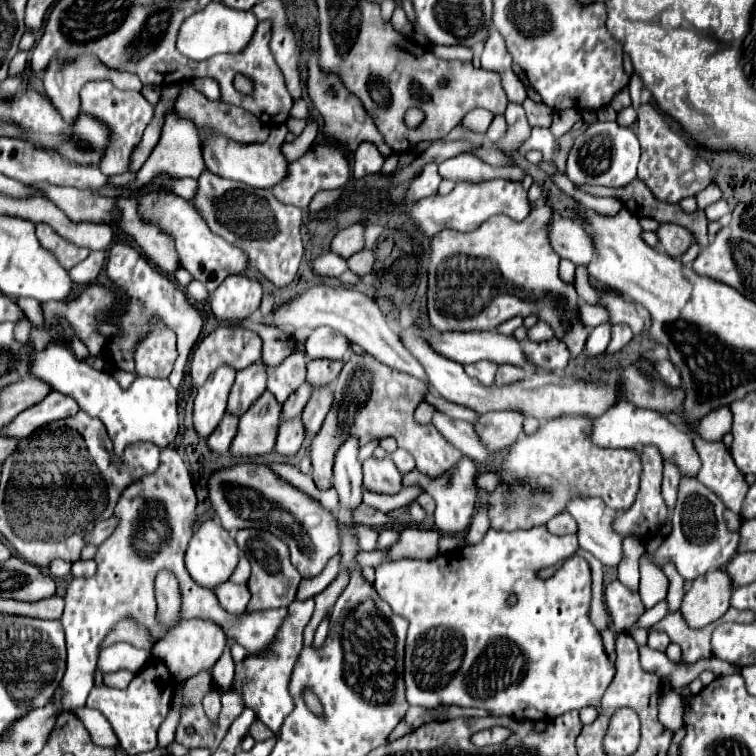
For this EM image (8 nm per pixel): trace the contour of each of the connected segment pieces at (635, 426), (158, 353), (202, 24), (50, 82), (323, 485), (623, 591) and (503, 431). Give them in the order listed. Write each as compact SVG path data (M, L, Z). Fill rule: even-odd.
M626 401L616 403L602 417L594 419L592 441L602 447L634 447L634 441L640 443L638 447L656 445L664 459L672 459L680 467L682 475L696 475L700 469L698 453L694 451L692 439L686 431L674 427L664 415L650 409L636 409L632 403L626 403Z
M156 325L136 349L136 371L115 370L113 377L122 387L128 387L136 377L166 379L174 367L176 355L176 335L170 329Z
M212 1L206 9L200 13L194 13L194 17L188 17L180 31L178 31L178 41L176 47L182 55L194 59L194 61L204 61L210 59L212 55L218 53L236 53L244 47L244 43L250 41L252 33L256 29L256 19L252 13L244 13L238 9L232 9L220 1Z
M82 55L78 59L70 59L70 61L56 61L56 57L50 61L50 65L44 69L42 73L42 81L44 81L44 89L46 89L46 95L50 97L50 101L56 105L56 109L60 109L62 117L66 121L74 121L76 115L80 113L80 87L86 83L86 81L92 81L92 79L108 79L112 81L118 89L121 90L135 90L140 91L142 83L136 75L124 71L120 73L118 69L108 69L104 63L100 63L94 55Z
M352 351L340 377L332 383L332 389L334 389L332 409L326 415L322 429L314 437L310 451L314 483L320 489L328 489L332 485L332 453L336 451L336 445L340 445L340 441L344 441L344 437L350 437L352 433L360 437L360 445L368 443L372 437L378 439L394 437L398 441L398 447L410 451L412 457L416 459L418 469L430 477L446 473L462 457L460 449L454 449L450 441L444 441L444 435L434 425L420 425L414 419L416 407L424 401L428 393L428 385L422 383L420 379L380 363L370 353Z
M618 579L608 583L604 597L606 597L608 613L610 613L610 627L618 633L630 631L638 623L642 613L646 611L640 599L640 593L628 589Z
M518 409L490 411L480 415L476 431L492 451L498 451L502 447L510 447L520 437L524 417L526 415L520 413Z

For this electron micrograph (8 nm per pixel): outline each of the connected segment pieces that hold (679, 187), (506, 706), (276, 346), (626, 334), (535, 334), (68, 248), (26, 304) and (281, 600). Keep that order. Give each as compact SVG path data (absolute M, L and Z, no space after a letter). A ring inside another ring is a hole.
M642 103L638 111L638 128L636 131L642 157L638 165L638 177L644 179L644 183L652 189L652 193L668 203L678 203L684 197L692 197L700 193L710 181L710 165L702 161L694 149L690 149L676 133L670 131L664 115L656 111L650 103Z
M534 527L530 531L494 531L490 529L486 537L476 545L466 545L462 549L442 553L430 561L416 559L398 559L386 561L376 567L374 589L382 601L386 601L392 611L404 619L408 619L408 639L404 653L404 683L406 683L406 701L410 705L436 707L436 705L460 705L460 707L480 707L492 711L492 715L506 715L514 719L530 719L530 721L550 721L558 715L564 715L572 709L582 709L586 705L596 705L600 709L600 699L614 677L614 663L608 661L608 655L602 647L600 633L588 621L590 607L590 567L588 561L566 561L564 569L558 569L550 579L540 579L540 569L552 565L552 555L572 555L578 551L576 535L552 535L546 527ZM510 597L516 597L516 605L508 605Z
M249 318L231 324L232 327L242 327L256 331L264 343L262 347L262 361L268 367L276 367L284 357L288 357L296 349L296 337L286 333L284 329L264 327L264 323L253 323Z
M620 323L620 325L614 325L612 327L612 341L610 341L610 345L608 345L608 353L616 353L616 351L620 351L628 341L632 339L632 329L630 329L630 325L624 325L624 323Z
M538 321L530 331L528 331L528 339L530 341L546 341L552 337L552 329L548 329L548 325L544 325L542 321Z
M36 223L36 237L40 241L40 245L44 245L50 253L54 253L54 257L60 261L60 265L64 269L74 267L76 263L84 261L88 257L88 249L78 247L74 243L70 243L68 239L60 237L54 229L50 229L50 225L46 223Z
M18 297L16 299L18 307L26 313L26 317L36 325L40 327L44 323L44 317L40 317L40 303L36 299L28 299L28 297Z
M242 529L236 533L236 543L244 557L252 565L252 575L248 581L248 589L252 585L252 597L248 603L248 611L264 611L276 607L288 607L296 599L296 591L300 585L300 573L290 563L288 545L280 541L276 535L262 529Z

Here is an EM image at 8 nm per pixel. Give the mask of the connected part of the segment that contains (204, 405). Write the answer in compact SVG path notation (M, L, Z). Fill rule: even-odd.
M222 365L198 389L194 401L194 427L202 437L208 437L220 423L220 417L226 413L226 401L234 377L236 371L228 365Z

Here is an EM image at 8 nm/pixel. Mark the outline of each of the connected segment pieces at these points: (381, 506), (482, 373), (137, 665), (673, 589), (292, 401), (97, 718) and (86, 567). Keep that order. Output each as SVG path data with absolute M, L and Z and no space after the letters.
M408 487L408 489L402 489L400 493L396 495L386 495L386 493L372 493L372 491L364 491L362 493L362 501L378 511L384 511L384 513L390 513L398 507L404 507L408 505L416 495L420 495L420 489L416 487Z
M480 361L480 363L466 365L464 369L466 369L468 377L478 379L478 381L480 381L482 385L486 385L486 387L492 387L492 385L494 385L494 375L496 375L498 365L496 365L496 363L490 363L490 361Z
M114 643L100 653L98 667L102 669L102 673L120 671L120 669L138 673L138 669L142 669L150 659L152 659L152 655L148 651L136 649L130 643Z
M672 563L665 565L662 571L669 580L668 605L670 605L670 611L676 611L684 597L684 579Z
M304 381L304 383L286 399L286 403L282 405L282 411L284 411L284 413L282 413L282 419L292 419L292 417L300 415L302 409L304 409L304 405L308 403L310 395L312 395L312 385L310 385L308 381Z
M80 707L78 709L78 715L82 719L82 723L90 729L90 735L94 741L102 741L102 725L108 725L106 717L102 717L100 711L96 709L90 709L90 707Z
M88 559L88 561L74 561L72 563L72 575L74 577L88 577L96 573L96 561Z

